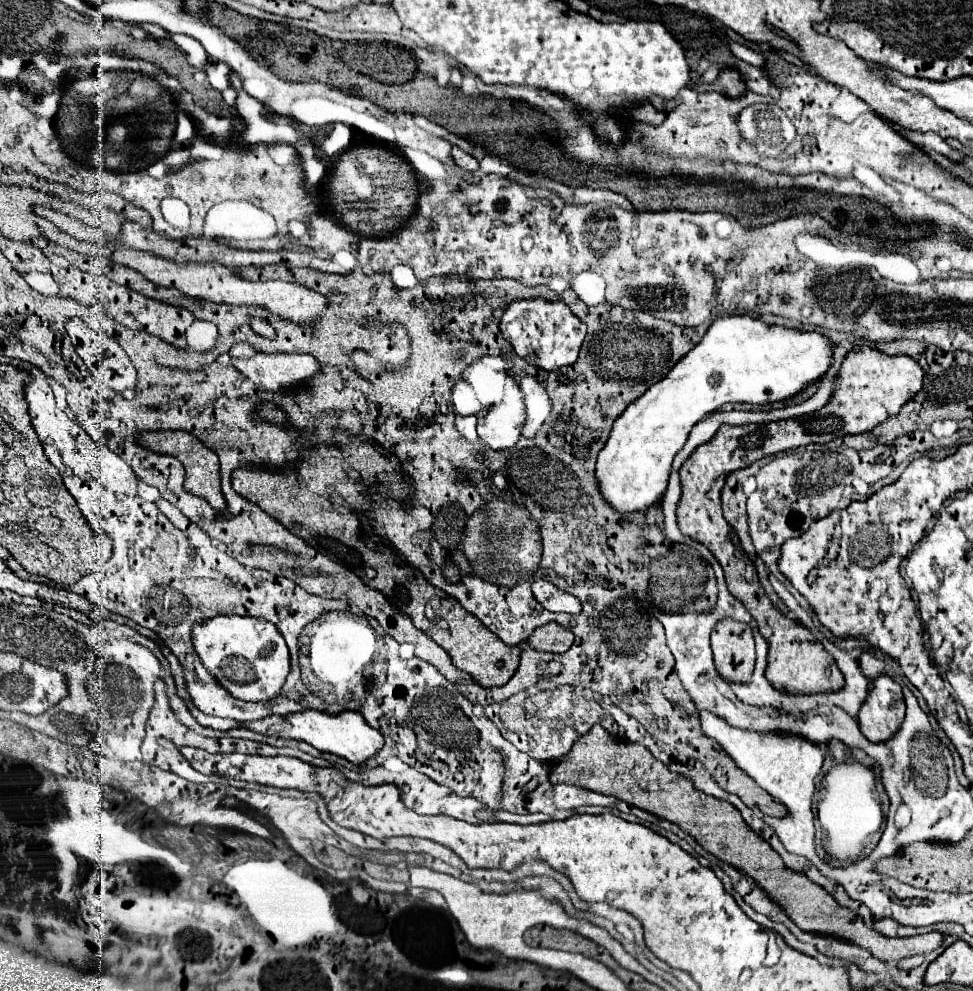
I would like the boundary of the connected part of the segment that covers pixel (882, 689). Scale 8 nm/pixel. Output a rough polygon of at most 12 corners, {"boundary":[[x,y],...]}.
{"boundary":[[888,676],[870,684],[858,724],[880,744],[904,722],[902,688]]}

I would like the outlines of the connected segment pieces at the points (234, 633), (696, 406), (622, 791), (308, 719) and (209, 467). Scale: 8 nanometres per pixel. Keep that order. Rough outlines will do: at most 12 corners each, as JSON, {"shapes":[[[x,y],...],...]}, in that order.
{"shapes":[[[214,616],[192,632],[212,676],[268,702],[290,672],[280,630]],[[716,320],[614,422],[598,492],[666,492],[692,426],[786,400],[830,366],[816,332]],[[600,728],[550,782],[614,796],[756,880],[800,930],[882,962],[938,932],[886,938],[786,868],[732,804],[698,792],[642,744]],[[354,710],[288,714],[290,738],[364,766],[384,736]],[[184,430],[144,432],[138,440],[186,466],[186,488],[218,512],[218,456]]]}

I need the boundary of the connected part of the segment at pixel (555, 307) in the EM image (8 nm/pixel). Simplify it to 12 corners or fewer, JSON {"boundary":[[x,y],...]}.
{"boundary":[[516,300],[500,318],[542,370],[578,360],[586,324],[562,302]]}

